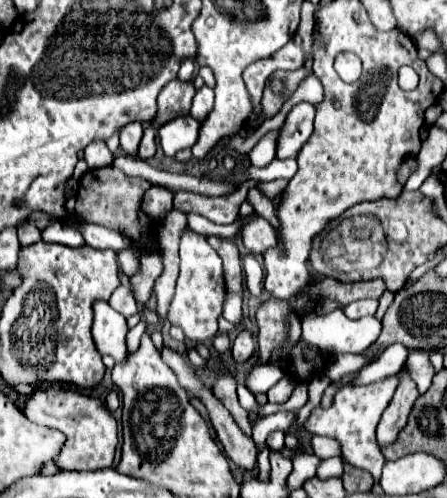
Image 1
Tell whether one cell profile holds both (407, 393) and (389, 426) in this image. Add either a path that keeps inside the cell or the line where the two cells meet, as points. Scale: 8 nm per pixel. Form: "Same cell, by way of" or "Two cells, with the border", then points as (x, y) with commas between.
Same cell, by way of (395, 409)

